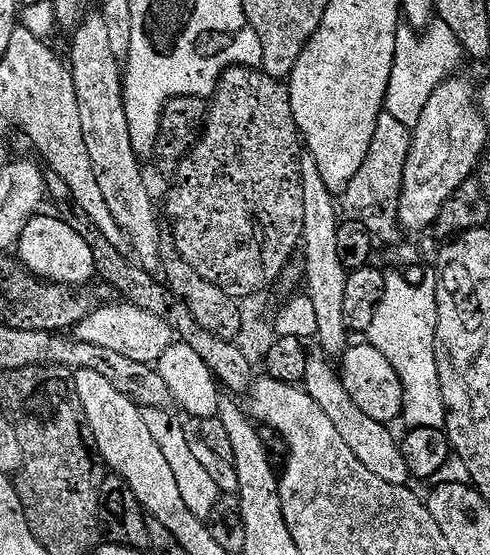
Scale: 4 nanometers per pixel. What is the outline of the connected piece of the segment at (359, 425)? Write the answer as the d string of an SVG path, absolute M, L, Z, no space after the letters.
M312 351L307 357L307 369L302 387L313 398L313 402L317 402L321 410L325 410L329 422L333 422L334 428L337 429L337 434L345 438L345 446L349 446L349 450L357 454L357 462L362 462L368 470L373 470L373 474L377 474L381 482L406 485L409 473L397 436L395 440L394 434L390 432L392 429L388 425L369 418L369 414L363 413L358 408L357 402L349 398L347 387L343 385L343 377L337 371L336 365L334 368L330 363L334 364L322 351Z

